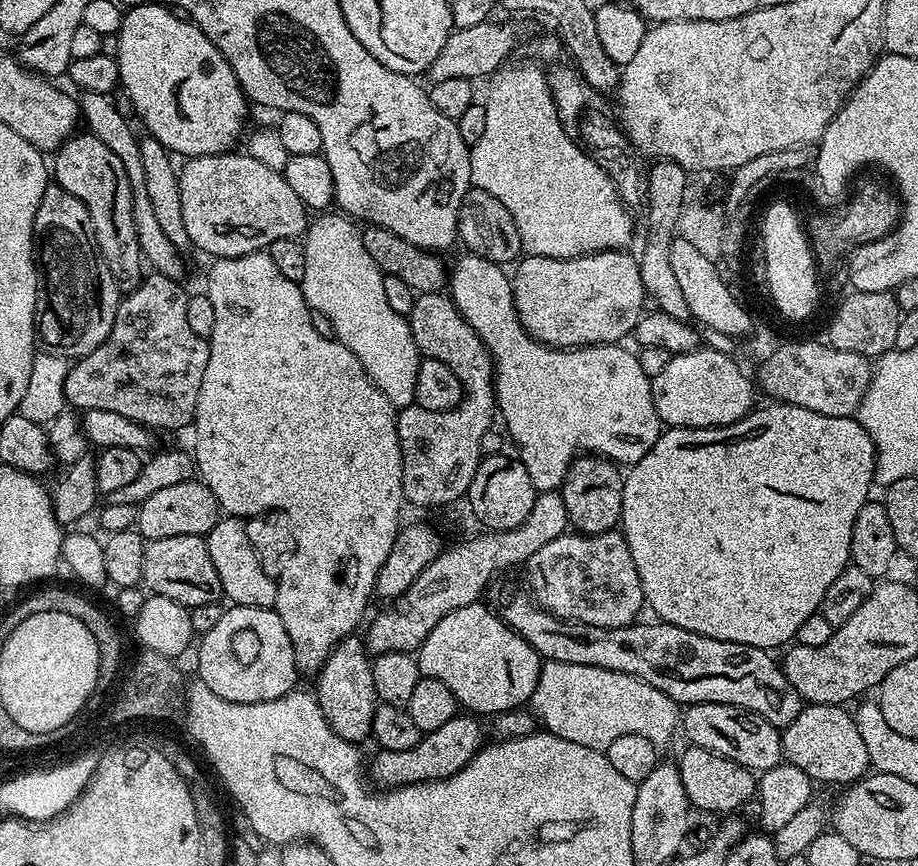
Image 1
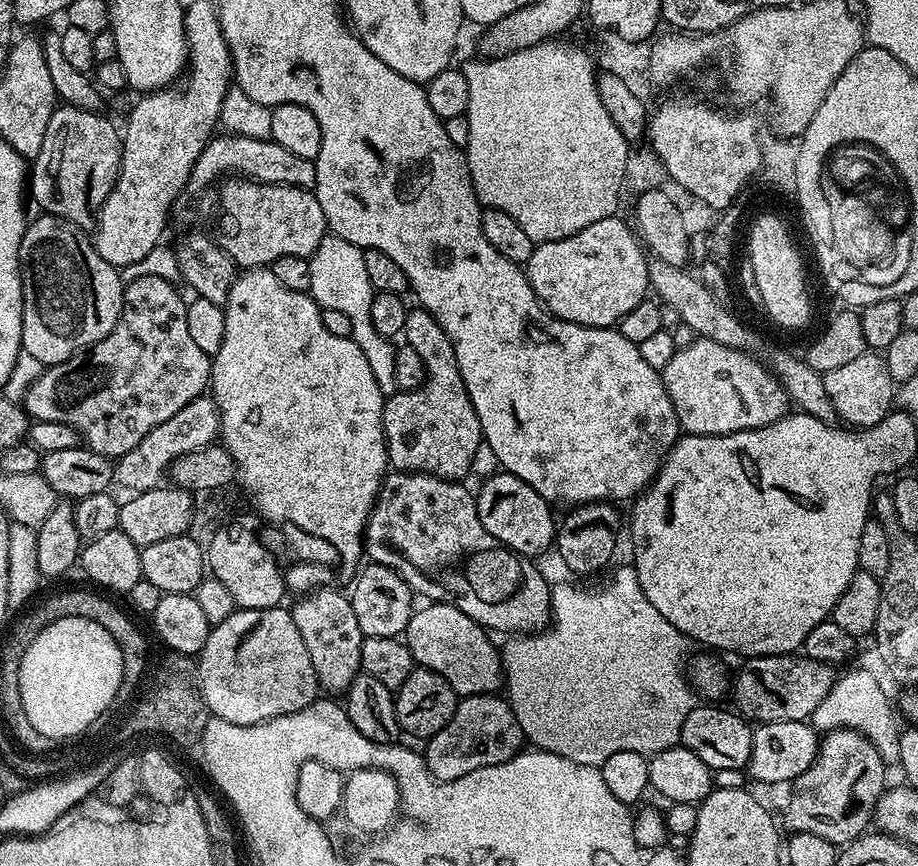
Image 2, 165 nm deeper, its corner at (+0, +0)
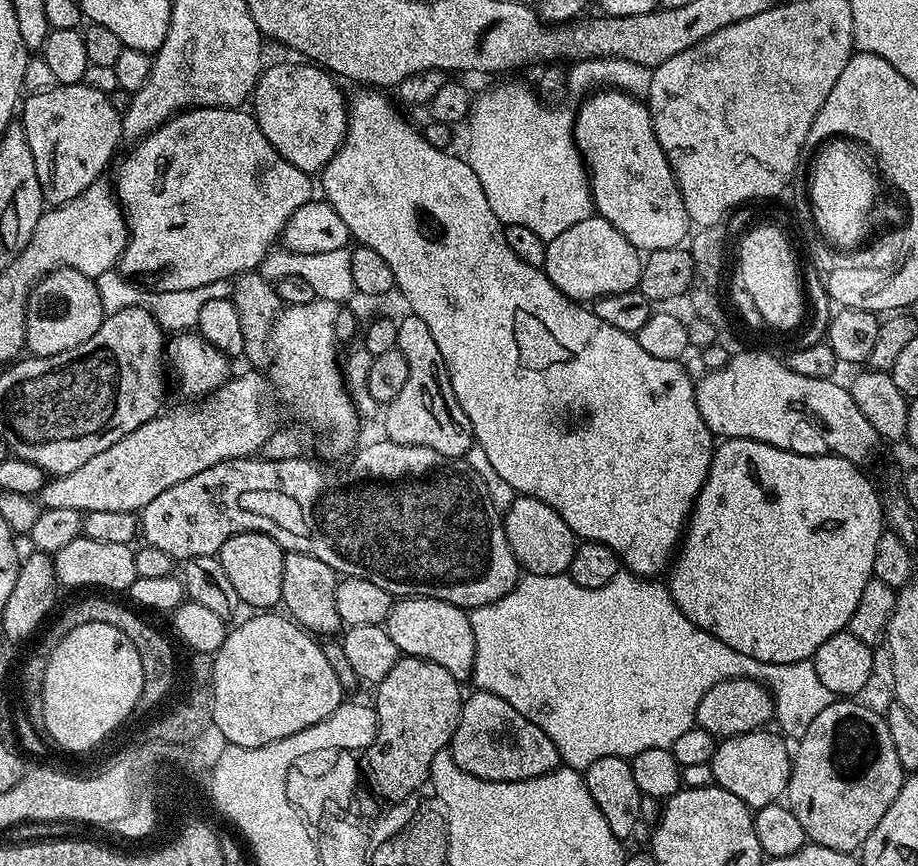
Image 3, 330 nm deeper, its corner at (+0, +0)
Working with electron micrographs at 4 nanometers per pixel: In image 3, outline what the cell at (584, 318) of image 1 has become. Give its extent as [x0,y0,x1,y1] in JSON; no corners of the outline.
[544,214,640,302]

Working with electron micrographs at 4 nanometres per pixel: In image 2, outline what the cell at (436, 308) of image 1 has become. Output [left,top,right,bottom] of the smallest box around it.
[384,306,482,481]

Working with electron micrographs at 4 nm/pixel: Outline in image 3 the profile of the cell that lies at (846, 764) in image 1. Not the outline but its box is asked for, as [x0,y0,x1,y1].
[710,730,793,810]

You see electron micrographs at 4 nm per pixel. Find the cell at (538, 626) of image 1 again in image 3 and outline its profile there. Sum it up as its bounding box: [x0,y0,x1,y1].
[138,438,522,610]

